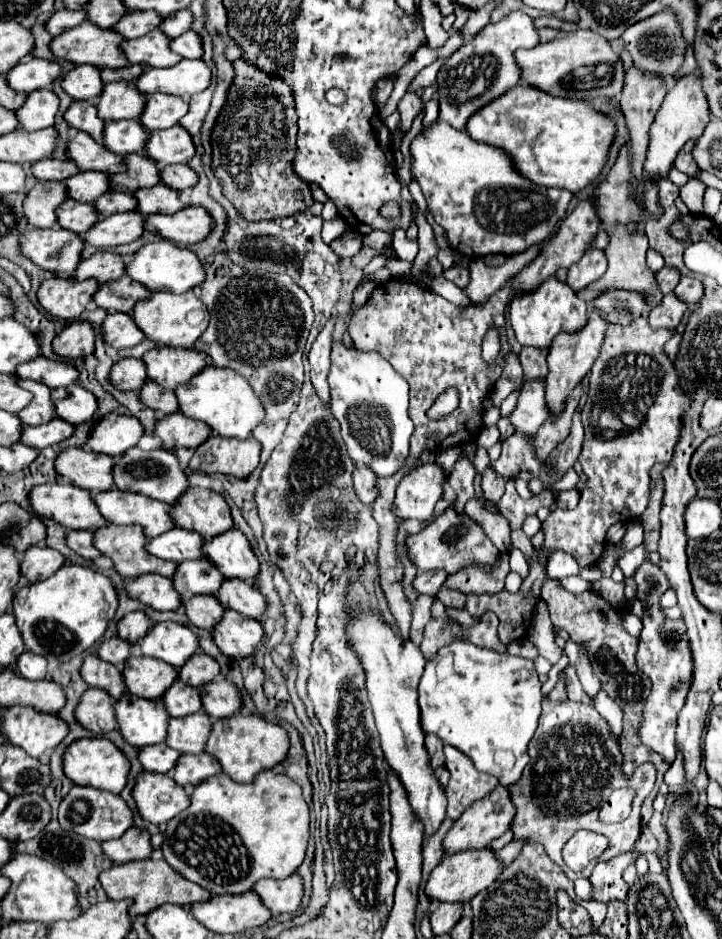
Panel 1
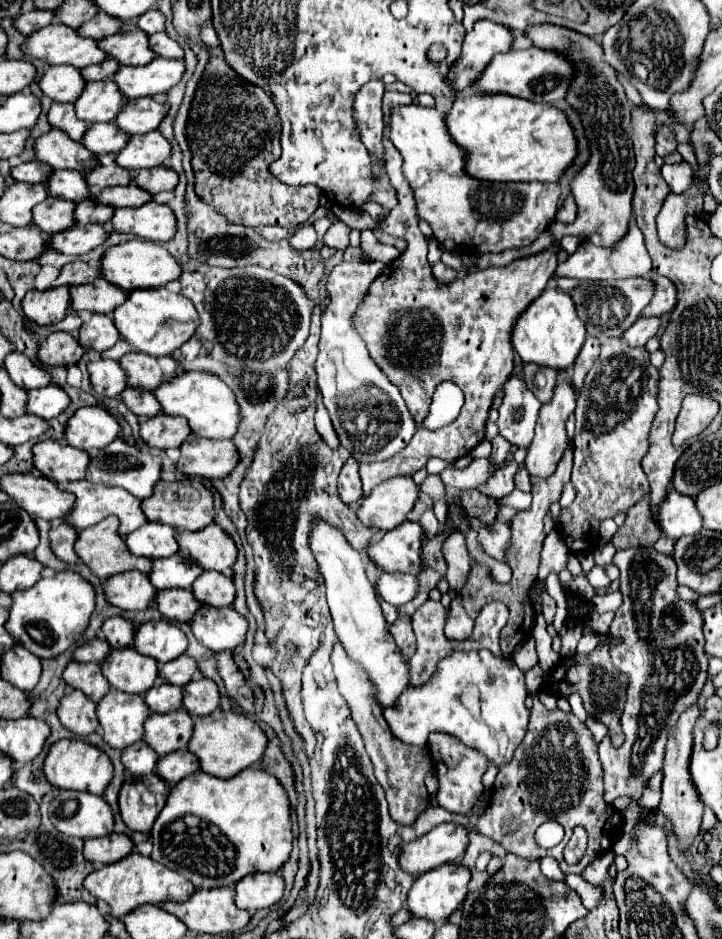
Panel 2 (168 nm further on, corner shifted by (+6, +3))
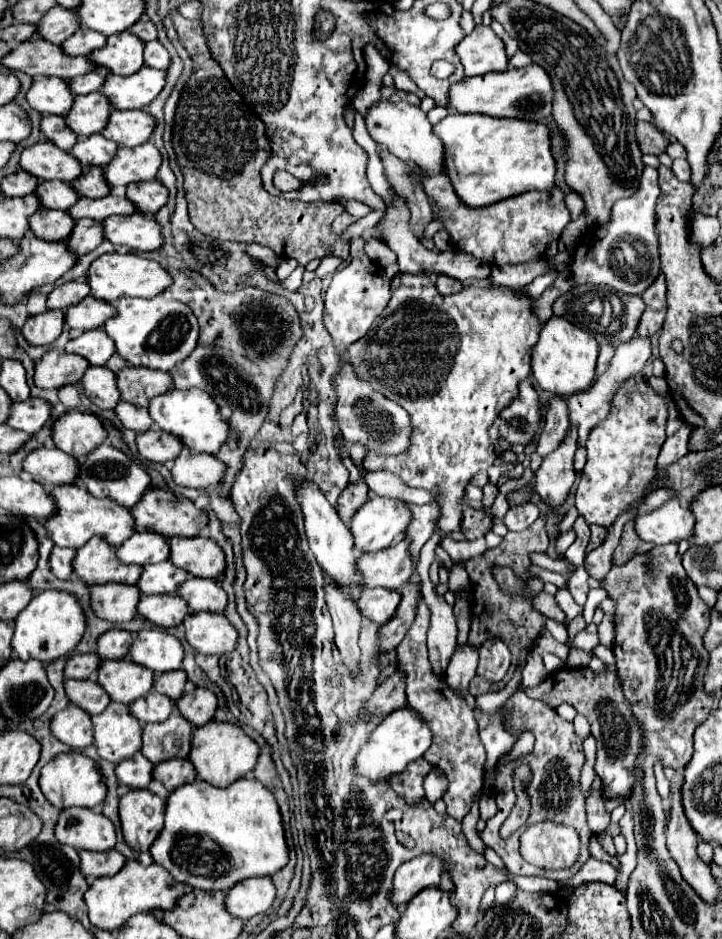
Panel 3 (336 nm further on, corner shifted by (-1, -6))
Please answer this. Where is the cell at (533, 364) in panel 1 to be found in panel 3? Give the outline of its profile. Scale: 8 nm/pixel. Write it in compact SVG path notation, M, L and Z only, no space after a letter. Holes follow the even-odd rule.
M554 396L548 404L548 414L546 414L546 426L540 432L540 438L536 442L538 446L538 454L546 456L550 452L554 452L554 448L560 446L562 438L566 436L568 430L568 408L566 408L566 400L560 396Z

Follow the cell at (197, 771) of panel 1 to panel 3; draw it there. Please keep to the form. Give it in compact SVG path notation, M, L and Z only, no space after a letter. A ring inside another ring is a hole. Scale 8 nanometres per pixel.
M172 758L166 762L160 762L152 770L152 778L160 780L170 792L182 784L188 784L196 778L194 766L188 758Z

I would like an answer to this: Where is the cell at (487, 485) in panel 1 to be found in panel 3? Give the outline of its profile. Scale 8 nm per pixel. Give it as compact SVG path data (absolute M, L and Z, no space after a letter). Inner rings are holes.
M464 506L462 510L462 534L466 540L476 540L484 536L492 528L492 518L484 510L474 510L470 506Z

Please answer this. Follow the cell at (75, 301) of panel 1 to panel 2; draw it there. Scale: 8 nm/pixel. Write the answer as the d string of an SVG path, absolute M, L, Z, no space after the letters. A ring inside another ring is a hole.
M69 285L45 289L45 291L31 289L23 297L23 313L29 321L35 321L39 325L59 323L71 307L69 299L71 299Z

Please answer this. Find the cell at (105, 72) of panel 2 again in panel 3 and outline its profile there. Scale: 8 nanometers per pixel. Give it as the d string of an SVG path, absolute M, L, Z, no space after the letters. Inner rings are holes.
M98 66L98 68L94 68L90 74L84 74L84 76L78 76L78 78L68 80L68 88L70 88L70 92L72 92L74 96L96 92L96 90L102 88L102 84L104 84L104 80L106 80L108 74L110 74L110 72L108 72L106 68Z

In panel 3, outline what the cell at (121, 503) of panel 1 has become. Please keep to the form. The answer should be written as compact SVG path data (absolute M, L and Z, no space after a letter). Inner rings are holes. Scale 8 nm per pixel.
M60 484L50 490L50 496L54 498L56 510L50 518L44 520L44 528L48 532L48 538L56 546L80 548L92 536L102 536L110 546L120 546L126 538L130 538L134 534L134 518L132 518L130 510L108 500L108 498L94 498L86 490L86 486Z

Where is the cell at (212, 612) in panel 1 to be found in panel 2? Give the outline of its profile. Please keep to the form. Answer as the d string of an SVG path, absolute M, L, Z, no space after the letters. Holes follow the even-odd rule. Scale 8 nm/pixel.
M163 589L155 597L157 609L171 621L189 623L193 613L199 611L199 601L189 589Z

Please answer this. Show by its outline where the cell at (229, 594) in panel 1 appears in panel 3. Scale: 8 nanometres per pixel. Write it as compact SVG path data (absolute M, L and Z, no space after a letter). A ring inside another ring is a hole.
M190 576L182 586L178 586L176 594L186 600L190 612L222 612L228 604L226 592L216 584L216 580L204 580Z

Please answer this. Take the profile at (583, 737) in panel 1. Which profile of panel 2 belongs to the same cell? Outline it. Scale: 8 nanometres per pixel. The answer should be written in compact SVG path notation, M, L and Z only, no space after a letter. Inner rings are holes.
M535 697L533 703L533 711L531 711L531 721L529 721L529 731L523 739L523 743L517 747L513 761L499 767L499 775L495 779L493 791L491 791L491 807L487 809L487 813L483 817L479 817L477 821L477 831L491 837L493 841L501 843L509 853L515 853L517 857L523 859L541 859L545 855L551 855L557 859L559 867L563 869L563 873L583 873L583 869L601 853L609 851L613 847L613 843L617 841L617 837L621 835L623 827L623 819L621 813L603 801L603 769L601 769L601 761L597 755L597 741L593 737L593 733L589 731L589 727L585 723L581 723L573 713L565 713L561 709L549 711L545 709L545 705ZM545 821L557 821L563 825L565 829L565 837L561 841L561 845L555 845L553 849L541 849L535 845L535 829L545 823ZM583 825L589 833L589 845L587 845L587 853L583 855L583 859L577 865L567 865L563 855L563 847L567 845L573 827Z

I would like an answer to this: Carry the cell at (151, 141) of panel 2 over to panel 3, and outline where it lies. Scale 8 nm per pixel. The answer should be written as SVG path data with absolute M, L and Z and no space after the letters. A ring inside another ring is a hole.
M150 142L136 148L118 148L118 154L114 154L104 168L104 180L108 186L152 180L160 168L160 162L160 152Z

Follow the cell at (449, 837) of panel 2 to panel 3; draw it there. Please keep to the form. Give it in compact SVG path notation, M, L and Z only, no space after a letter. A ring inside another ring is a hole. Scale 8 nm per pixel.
M422 854L402 864L394 874L394 886L390 890L392 906L402 910L408 904L408 900L412 900L420 890L438 886L442 870L444 862L430 854Z

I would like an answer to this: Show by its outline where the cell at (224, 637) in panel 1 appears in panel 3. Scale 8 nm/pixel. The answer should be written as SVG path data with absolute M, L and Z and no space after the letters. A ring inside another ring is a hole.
M194 612L182 622L188 644L198 654L226 654L234 650L238 632L226 620L224 614Z

